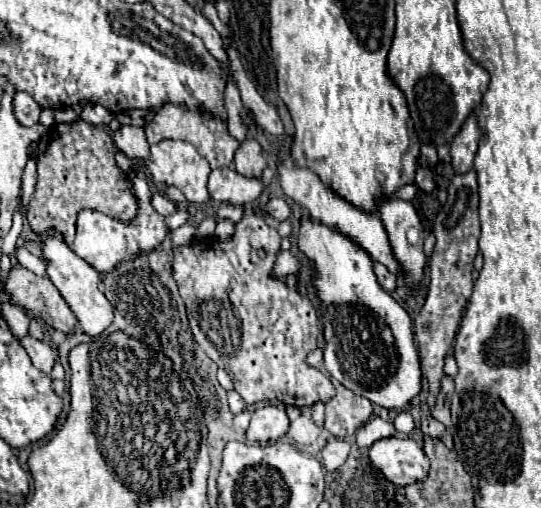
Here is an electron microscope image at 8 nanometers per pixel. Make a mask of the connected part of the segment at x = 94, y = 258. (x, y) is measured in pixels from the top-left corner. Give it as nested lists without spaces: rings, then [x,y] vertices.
[[[137,174],[133,178],[133,186],[135,186],[135,196],[137,196],[137,204],[139,204],[137,218],[133,224],[121,224],[95,210],[85,210],[85,212],[81,212],[81,218],[77,218],[77,236],[71,244],[71,250],[77,256],[81,256],[87,264],[91,264],[97,272],[109,272],[115,264],[119,264],[123,260],[131,260],[139,252],[149,252],[149,250],[157,248],[169,232],[163,222],[163,216],[159,216],[155,212],[155,208],[149,204],[151,190],[149,190],[149,184],[143,178],[143,174]]]

